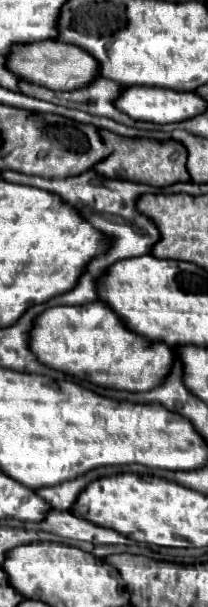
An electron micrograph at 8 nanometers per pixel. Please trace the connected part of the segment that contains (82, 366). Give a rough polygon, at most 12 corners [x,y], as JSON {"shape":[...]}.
{"shape":[[100,301],[32,321],[46,367],[118,391],[158,387],[168,345]]}

